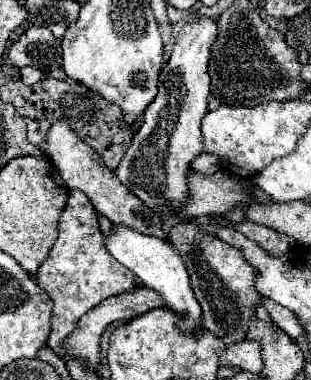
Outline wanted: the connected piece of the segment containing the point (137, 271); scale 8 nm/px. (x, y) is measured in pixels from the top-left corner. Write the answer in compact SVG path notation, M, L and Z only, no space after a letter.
M113 224L111 226L111 234L105 236L103 242L105 242L105 248L109 250L109 254L117 262L121 262L125 268L129 268L145 286L157 290L165 298L167 306L173 312L185 316L183 322L179 324L181 330L185 330L185 332L197 330L197 326L201 324L201 306L195 300L195 294L191 290L185 260L173 248L173 244L169 240L161 240L161 238L155 238L155 236L145 236L145 234L137 232L137 230L131 230L129 226Z

